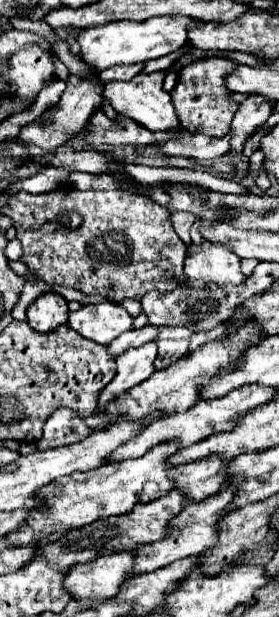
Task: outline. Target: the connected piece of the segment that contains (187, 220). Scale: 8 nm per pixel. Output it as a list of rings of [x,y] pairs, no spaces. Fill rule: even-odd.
[[[171,212],[171,222],[173,222],[173,228],[175,232],[179,234],[179,238],[189,246],[191,244],[191,238],[189,238],[189,230],[191,230],[191,224],[195,222],[195,216],[189,214],[189,212]]]

